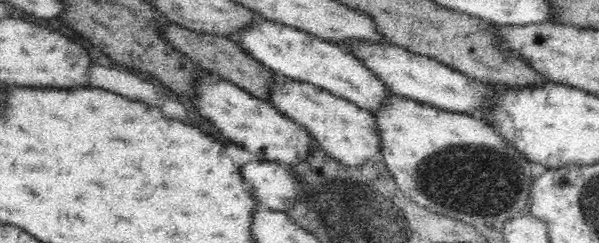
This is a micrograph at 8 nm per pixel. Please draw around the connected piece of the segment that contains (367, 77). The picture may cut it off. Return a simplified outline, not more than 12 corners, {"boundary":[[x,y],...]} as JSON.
{"boundary":[[264,19],[231,38],[372,113],[396,95],[334,41]]}

